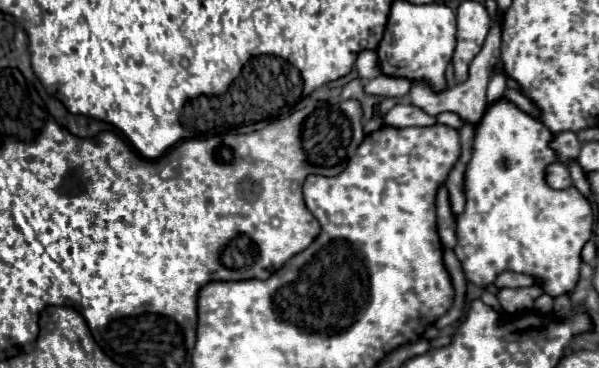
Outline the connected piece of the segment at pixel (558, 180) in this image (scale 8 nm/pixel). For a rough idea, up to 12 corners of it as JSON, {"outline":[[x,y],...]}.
{"outline":[[552,162],[546,182],[558,190],[572,186],[568,166]]}

